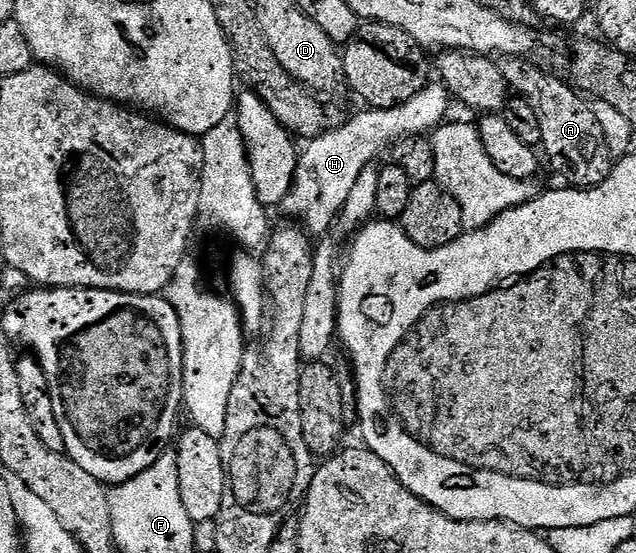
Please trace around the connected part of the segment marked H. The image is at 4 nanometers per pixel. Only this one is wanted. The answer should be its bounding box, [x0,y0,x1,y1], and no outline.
[283,83,451,235]

